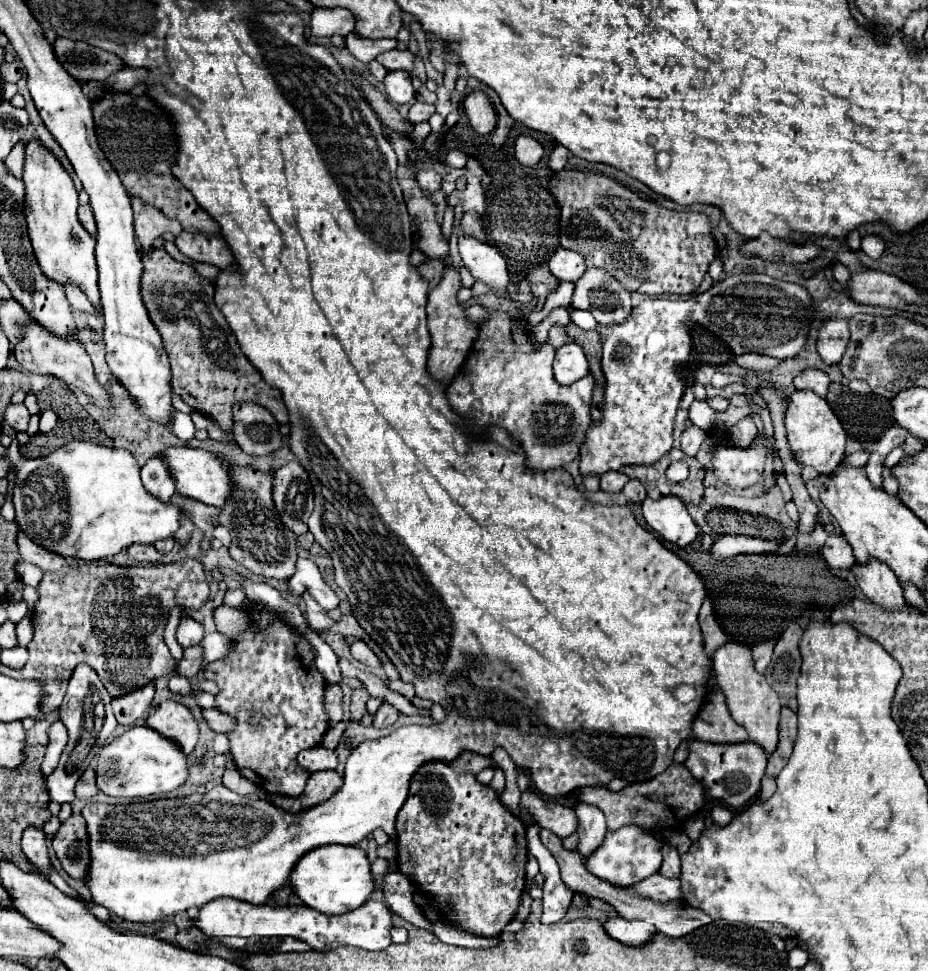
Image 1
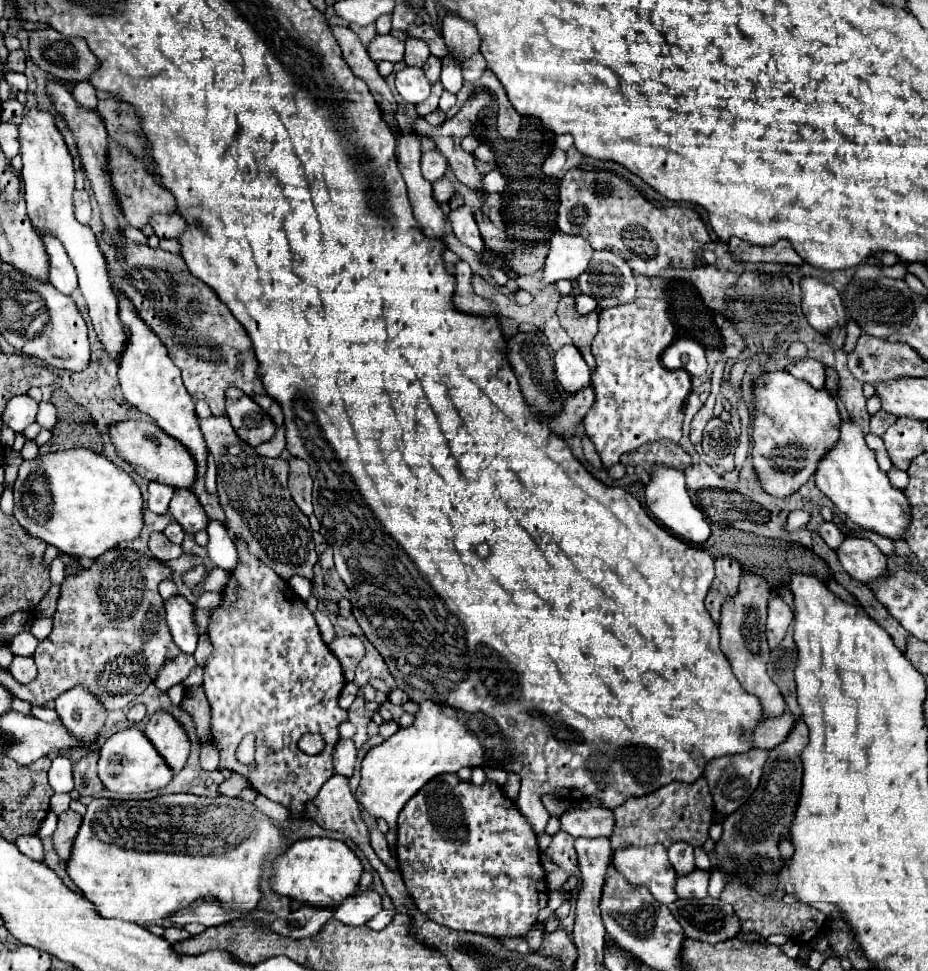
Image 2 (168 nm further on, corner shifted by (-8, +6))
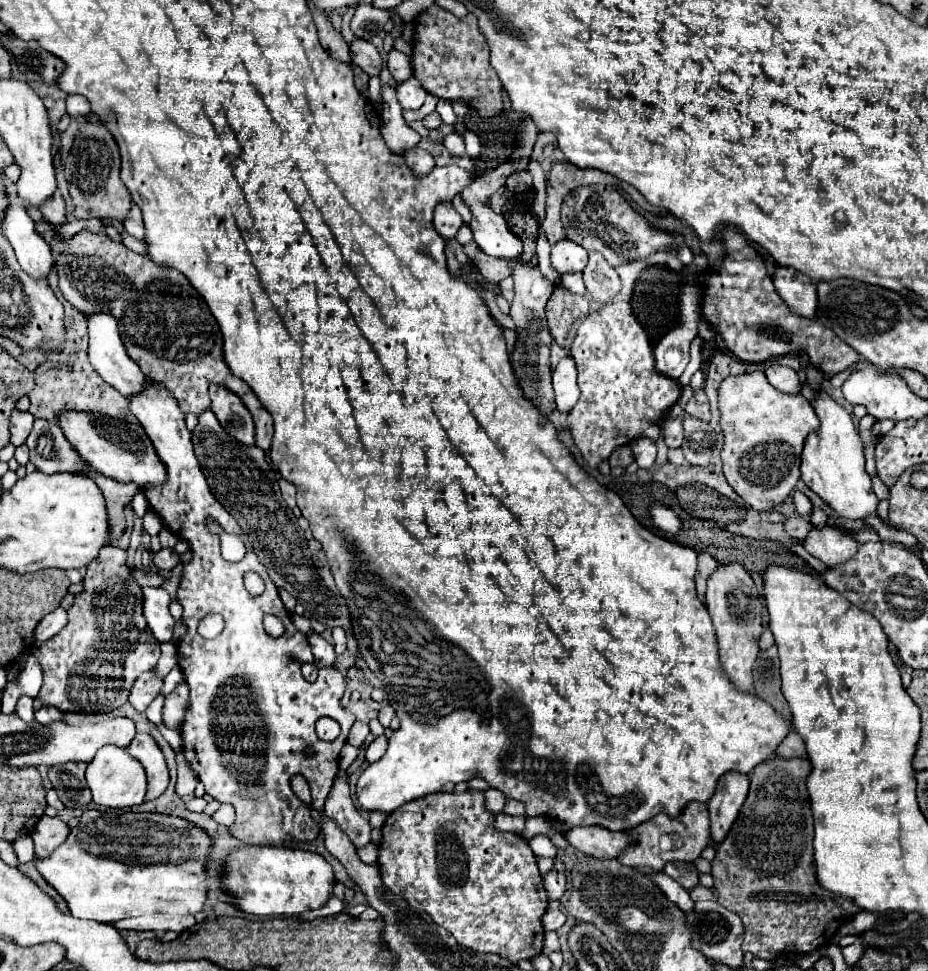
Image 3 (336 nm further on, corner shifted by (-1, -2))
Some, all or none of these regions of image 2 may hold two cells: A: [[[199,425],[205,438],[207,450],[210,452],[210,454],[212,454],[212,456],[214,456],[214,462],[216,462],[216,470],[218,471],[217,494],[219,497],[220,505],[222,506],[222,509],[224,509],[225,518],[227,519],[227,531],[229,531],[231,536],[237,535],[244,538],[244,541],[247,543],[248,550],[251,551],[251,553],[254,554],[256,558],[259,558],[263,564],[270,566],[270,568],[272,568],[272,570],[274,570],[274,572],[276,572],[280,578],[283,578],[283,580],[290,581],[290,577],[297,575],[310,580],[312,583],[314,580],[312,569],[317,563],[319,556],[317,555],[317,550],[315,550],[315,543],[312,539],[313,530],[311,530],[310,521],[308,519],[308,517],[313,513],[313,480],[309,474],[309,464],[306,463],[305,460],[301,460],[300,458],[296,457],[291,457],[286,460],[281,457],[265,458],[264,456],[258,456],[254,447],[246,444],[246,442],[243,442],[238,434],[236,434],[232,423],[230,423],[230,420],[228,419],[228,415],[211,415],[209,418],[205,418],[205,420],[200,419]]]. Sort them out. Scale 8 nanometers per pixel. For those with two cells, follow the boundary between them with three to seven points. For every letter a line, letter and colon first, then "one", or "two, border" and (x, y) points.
A: two, border (287, 460), (287, 490), (295, 504), (308, 516)

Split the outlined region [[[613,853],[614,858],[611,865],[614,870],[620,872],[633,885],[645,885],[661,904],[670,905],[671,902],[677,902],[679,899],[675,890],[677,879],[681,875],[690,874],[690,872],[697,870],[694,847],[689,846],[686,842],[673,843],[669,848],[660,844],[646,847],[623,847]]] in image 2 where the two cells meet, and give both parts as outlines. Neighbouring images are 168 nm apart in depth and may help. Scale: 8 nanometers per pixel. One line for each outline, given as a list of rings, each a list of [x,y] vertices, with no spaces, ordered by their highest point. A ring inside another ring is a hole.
[[[676,842],[667,848],[667,854],[670,864],[673,866],[677,876],[690,874],[697,870],[694,857],[694,847],[686,842]]]
[[[630,846],[613,853],[612,867],[633,885],[645,885],[661,904],[678,901],[675,884],[679,876],[669,862],[665,846]]]

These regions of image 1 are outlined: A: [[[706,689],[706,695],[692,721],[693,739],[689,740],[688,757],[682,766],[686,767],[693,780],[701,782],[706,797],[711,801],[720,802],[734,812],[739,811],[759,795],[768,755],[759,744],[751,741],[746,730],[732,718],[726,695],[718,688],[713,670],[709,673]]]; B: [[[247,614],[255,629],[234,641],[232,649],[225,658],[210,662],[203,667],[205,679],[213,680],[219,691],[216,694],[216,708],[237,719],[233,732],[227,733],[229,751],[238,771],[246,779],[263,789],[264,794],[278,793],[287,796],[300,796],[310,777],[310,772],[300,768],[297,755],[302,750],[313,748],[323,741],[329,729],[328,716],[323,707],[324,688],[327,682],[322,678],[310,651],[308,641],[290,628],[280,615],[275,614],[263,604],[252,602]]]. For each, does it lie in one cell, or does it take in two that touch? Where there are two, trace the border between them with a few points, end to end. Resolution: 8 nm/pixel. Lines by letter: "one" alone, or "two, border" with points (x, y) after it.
A: two, border (693, 739), (719, 743), (750, 741)
B: one

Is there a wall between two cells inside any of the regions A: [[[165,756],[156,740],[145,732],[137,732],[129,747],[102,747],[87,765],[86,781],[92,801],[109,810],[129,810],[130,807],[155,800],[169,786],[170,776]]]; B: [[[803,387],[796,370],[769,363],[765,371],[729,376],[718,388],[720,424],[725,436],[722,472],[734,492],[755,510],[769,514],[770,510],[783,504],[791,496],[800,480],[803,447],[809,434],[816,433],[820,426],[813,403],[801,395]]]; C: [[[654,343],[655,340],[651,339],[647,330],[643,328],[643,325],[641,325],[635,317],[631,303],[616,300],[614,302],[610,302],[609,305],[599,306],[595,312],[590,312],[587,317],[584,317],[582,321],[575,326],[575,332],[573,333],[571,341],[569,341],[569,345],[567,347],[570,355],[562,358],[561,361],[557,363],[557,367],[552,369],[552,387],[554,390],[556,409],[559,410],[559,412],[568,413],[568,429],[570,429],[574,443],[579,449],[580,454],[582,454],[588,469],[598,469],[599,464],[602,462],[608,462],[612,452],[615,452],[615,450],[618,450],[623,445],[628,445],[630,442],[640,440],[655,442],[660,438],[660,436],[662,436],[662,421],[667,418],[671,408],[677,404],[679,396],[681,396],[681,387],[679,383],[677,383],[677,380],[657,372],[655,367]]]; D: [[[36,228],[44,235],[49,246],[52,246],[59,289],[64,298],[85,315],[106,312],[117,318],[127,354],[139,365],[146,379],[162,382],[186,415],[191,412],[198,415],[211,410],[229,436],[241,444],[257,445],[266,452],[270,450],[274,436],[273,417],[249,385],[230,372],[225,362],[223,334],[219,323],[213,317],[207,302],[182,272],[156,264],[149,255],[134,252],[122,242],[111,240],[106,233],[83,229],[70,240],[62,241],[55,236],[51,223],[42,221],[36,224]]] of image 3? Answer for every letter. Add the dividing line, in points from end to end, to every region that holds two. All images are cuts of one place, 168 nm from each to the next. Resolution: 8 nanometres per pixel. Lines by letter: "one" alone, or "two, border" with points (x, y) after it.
A: two, border (128, 747), (127, 750), (141, 764), (146, 774), (147, 785), (144, 796), (146, 800)
B: two, border (764, 371), (764, 376), (779, 390), (800, 394)
C: two, border (570, 355), (576, 366), (579, 396), (574, 406), (567, 412)
D: two, border (211, 409), (208, 389), (213, 384), (230, 389), (242, 401), (252, 417), (256, 444)

